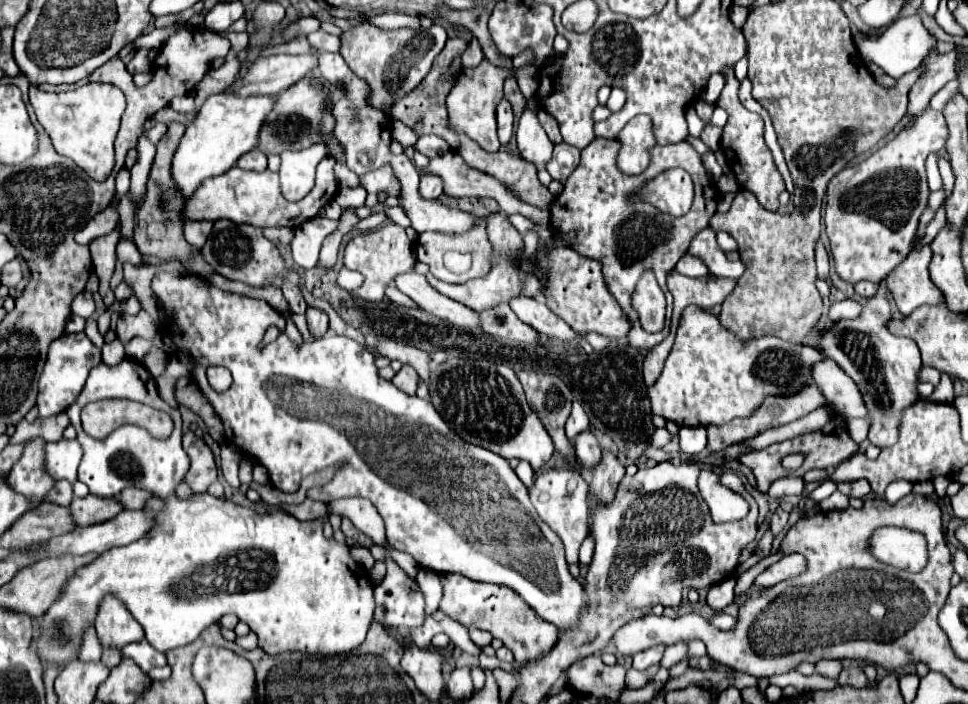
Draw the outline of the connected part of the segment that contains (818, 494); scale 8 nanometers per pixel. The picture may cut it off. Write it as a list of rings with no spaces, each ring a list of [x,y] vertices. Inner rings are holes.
[[[826,480],[826,482],[822,482],[812,494],[806,494],[806,498],[808,498],[808,500],[814,500],[814,502],[820,502],[822,498],[828,498],[834,490],[836,490],[836,484],[830,482],[830,480]]]

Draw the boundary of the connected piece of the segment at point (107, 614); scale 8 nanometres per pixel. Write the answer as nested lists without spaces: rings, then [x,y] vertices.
[[[114,594],[104,596],[102,604],[98,606],[96,632],[104,648],[122,648],[130,642],[140,642],[144,638],[142,626],[132,618],[128,608]]]

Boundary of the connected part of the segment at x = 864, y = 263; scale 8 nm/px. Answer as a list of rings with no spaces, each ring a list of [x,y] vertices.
[[[932,108],[924,110],[908,130],[900,130],[900,134],[888,142],[884,148],[874,152],[870,158],[864,160],[864,164],[854,168],[844,168],[840,174],[836,174],[826,192],[826,234],[830,238],[830,250],[834,256],[836,272],[842,280],[848,280],[852,284],[860,280],[880,282],[886,274],[890,274],[910,252],[912,238],[916,234],[918,218],[924,212],[928,204],[928,184],[926,184],[926,172],[924,172],[924,160],[930,152],[938,152],[944,148],[944,140],[948,140],[948,126],[944,122],[942,112],[936,112]]]

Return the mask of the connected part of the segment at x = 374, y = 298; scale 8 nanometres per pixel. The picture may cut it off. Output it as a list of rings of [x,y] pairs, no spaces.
[[[394,222],[380,226],[380,230],[376,232],[364,232],[364,234],[354,236],[344,250],[344,266],[364,276],[364,284],[352,292],[354,298],[360,298],[364,302],[382,302],[386,286],[392,284],[396,276],[412,270],[414,264],[416,264],[414,244],[408,240],[404,228]]]

